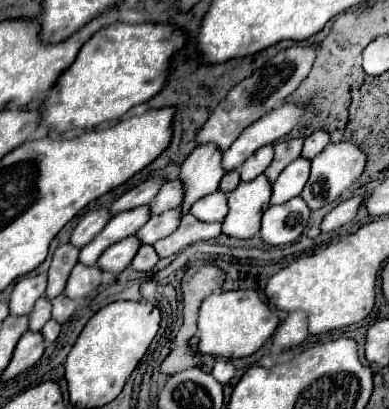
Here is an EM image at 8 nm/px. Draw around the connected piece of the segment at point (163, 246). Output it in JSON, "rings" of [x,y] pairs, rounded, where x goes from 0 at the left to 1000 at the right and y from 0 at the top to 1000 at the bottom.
{"rings":[[[486,521],[465,535],[465,550],[455,555],[455,565],[445,565],[434,579],[404,589],[393,604],[409,628],[440,628],[440,623],[460,619],[465,609],[476,609],[481,599],[496,599],[506,589],[553,584],[553,579],[563,579],[563,570],[568,570],[563,545],[522,545]]]}

